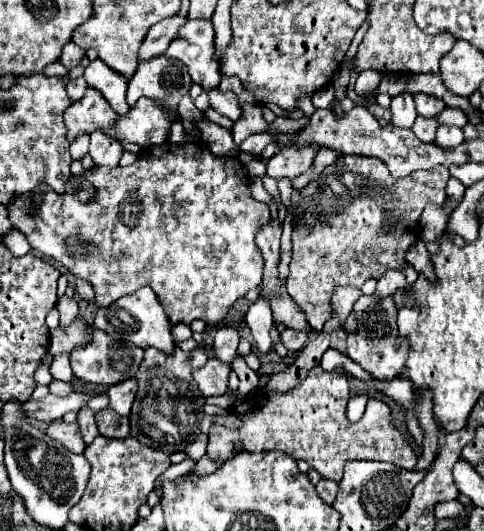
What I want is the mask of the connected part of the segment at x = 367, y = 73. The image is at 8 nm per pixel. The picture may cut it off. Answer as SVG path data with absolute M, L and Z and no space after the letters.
M362 70L358 80L356 80L356 94L362 92L374 92L376 86L380 84L380 74L374 70Z

